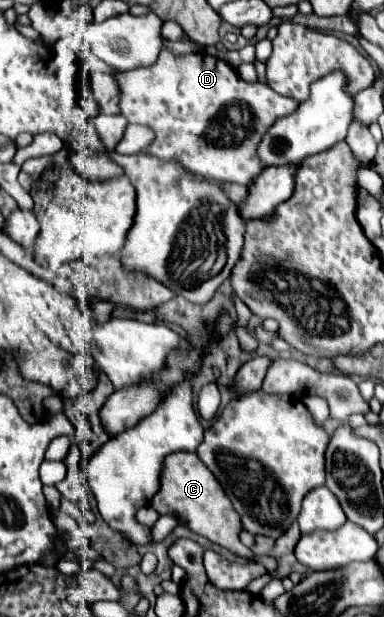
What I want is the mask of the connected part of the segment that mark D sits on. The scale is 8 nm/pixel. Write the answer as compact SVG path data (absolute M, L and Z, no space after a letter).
M167 47L161 49L159 59L149 67L139 67L131 71L111 73L119 85L119 113L129 121L143 127L149 127L155 133L153 143L145 153L161 157L161 161L177 161L183 169L203 179L231 181L247 185L261 171L263 165L255 155L255 147L261 141L267 127L277 119L285 117L297 109L297 101L283 97L273 89L257 83L245 83L229 63L209 53L191 53L175 55Z

